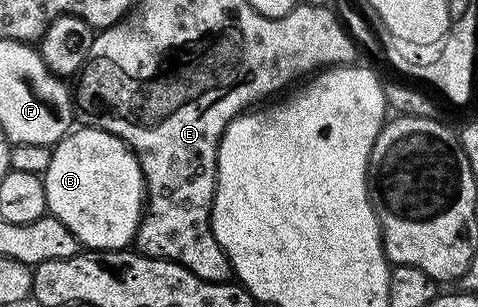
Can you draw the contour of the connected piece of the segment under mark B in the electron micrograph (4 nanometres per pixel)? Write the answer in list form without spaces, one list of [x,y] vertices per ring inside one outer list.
[[[92,126],[84,127],[74,127],[68,136],[63,137],[58,144],[52,145],[51,166],[47,166],[43,177],[45,181],[45,193],[47,194],[48,215],[59,218],[59,222],[63,222],[63,226],[67,226],[67,230],[71,230],[71,234],[75,234],[78,245],[84,246],[86,249],[98,252],[116,252],[128,249],[134,243],[137,228],[141,225],[141,213],[145,210],[145,179],[141,173],[141,163],[138,162],[136,154],[115,134],[104,132]]]

